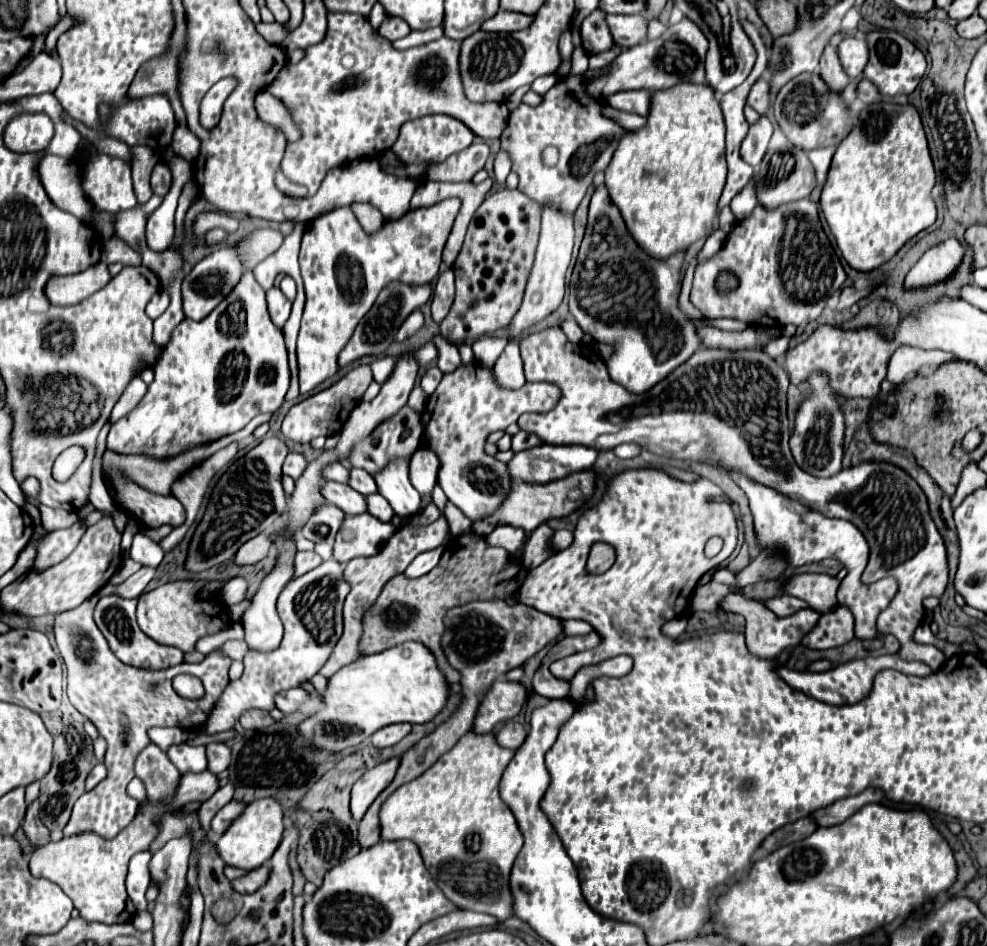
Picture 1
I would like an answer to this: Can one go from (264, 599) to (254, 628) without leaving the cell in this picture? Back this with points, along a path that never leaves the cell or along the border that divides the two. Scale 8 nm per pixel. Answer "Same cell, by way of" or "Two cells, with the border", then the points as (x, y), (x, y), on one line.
Same cell, by way of (258, 614)

